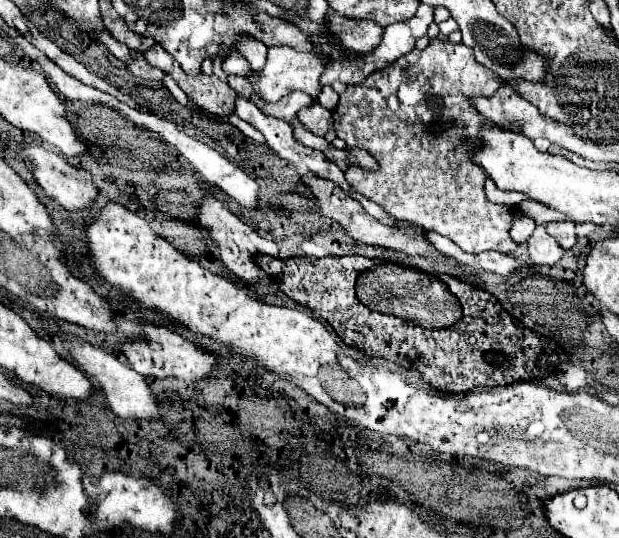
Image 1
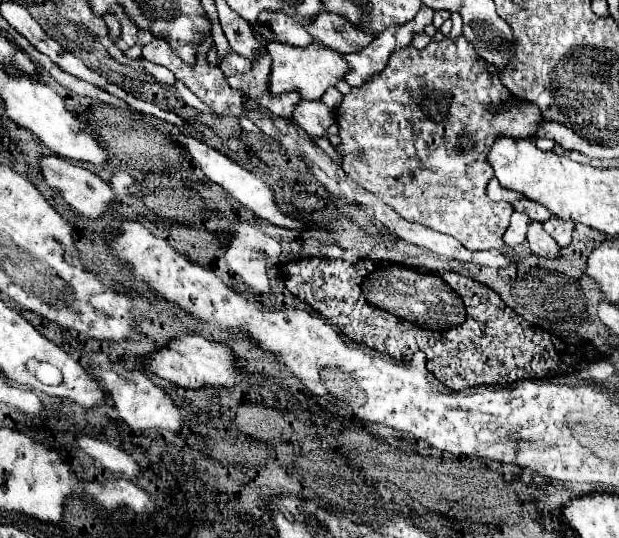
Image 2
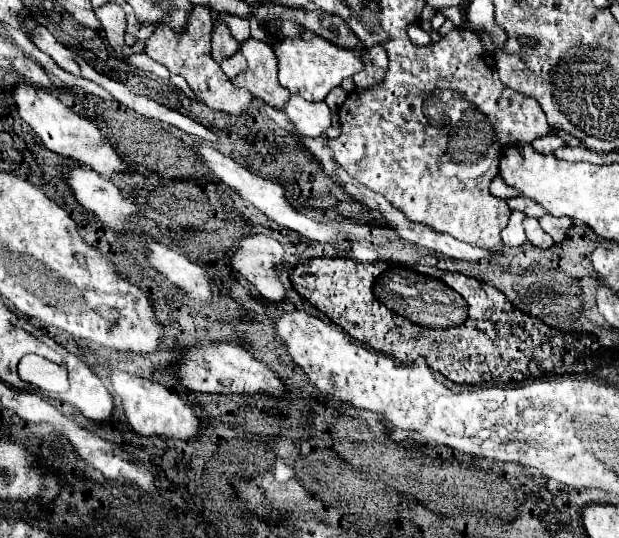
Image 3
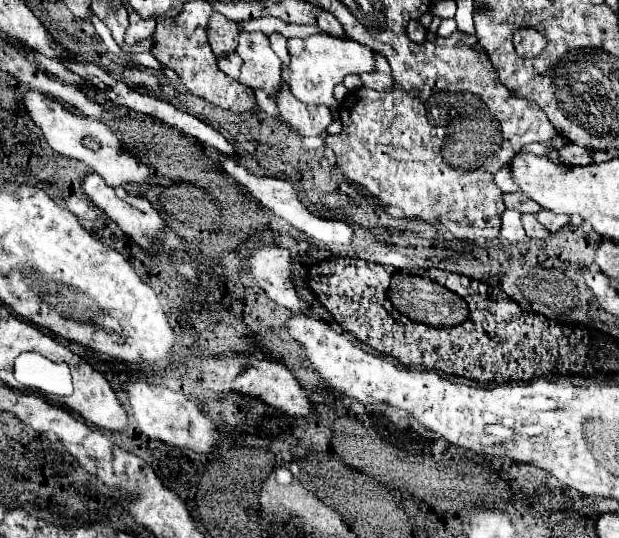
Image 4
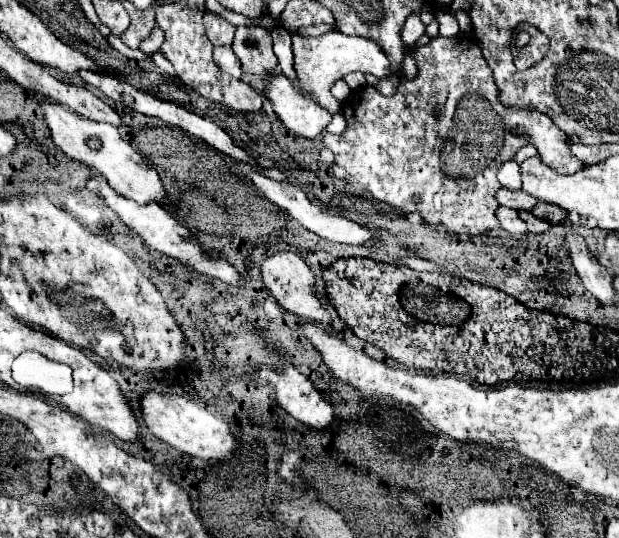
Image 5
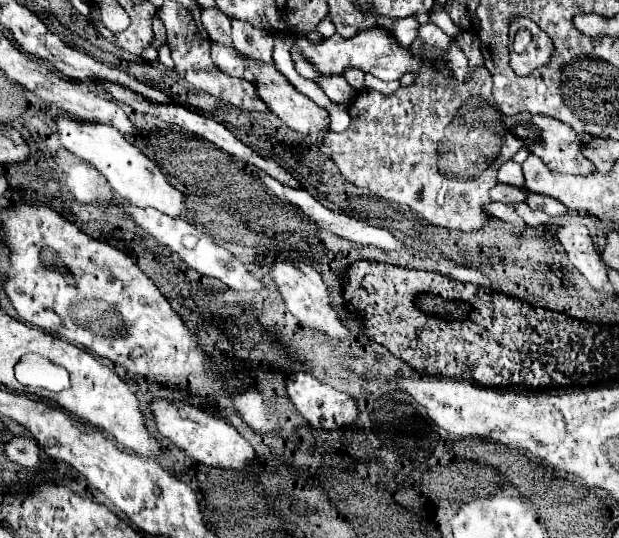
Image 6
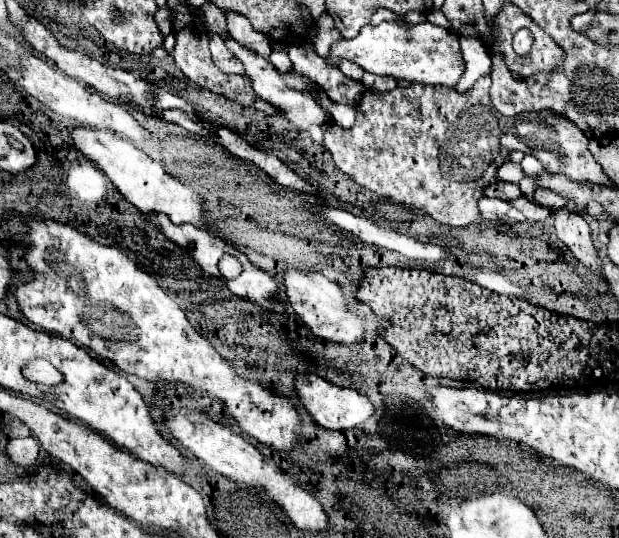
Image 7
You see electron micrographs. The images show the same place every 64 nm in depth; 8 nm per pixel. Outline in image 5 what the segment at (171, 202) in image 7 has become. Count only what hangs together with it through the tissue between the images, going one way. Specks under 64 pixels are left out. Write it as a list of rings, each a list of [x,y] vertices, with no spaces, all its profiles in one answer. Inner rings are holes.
[[[40,102],[38,106],[40,106],[44,122],[50,130],[52,142],[58,150],[62,150],[66,156],[98,170],[116,192],[120,192],[122,196],[126,196],[138,204],[148,204],[148,202],[164,204],[166,202],[162,180],[156,174],[156,168],[150,166],[128,142],[124,142],[112,124],[92,122],[78,114],[70,114],[70,110],[66,106],[60,106],[54,102]]]

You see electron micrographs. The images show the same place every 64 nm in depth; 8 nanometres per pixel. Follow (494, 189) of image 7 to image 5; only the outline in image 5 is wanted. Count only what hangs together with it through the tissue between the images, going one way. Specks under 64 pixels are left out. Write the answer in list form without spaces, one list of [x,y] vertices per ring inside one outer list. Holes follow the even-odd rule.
[[[502,188],[496,194],[496,198],[502,206],[514,208],[514,210],[532,210],[536,206],[536,198],[528,196],[524,190],[506,190],[506,188]]]

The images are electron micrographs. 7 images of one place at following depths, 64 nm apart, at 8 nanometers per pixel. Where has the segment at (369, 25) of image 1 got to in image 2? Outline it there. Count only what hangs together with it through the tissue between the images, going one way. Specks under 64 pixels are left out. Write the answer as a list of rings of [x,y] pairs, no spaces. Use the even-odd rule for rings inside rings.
[[[330,12],[318,14],[312,22],[304,22],[304,26],[324,46],[340,54],[360,52],[376,38],[374,32],[364,32],[360,26],[352,26],[346,18]]]

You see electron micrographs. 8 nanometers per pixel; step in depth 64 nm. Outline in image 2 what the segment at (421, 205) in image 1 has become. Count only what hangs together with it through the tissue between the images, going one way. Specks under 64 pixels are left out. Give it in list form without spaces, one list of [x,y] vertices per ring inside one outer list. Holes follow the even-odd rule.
[[[460,36],[458,40],[450,40],[450,38],[444,38],[442,42],[432,42],[428,44],[428,48],[424,50],[416,50],[416,48],[406,48],[404,52],[394,52],[390,56],[390,62],[388,66],[380,72],[380,74],[374,74],[368,82],[364,82],[360,88],[352,88],[344,100],[340,102],[340,106],[336,108],[336,124],[338,124],[338,136],[342,140],[342,144],[338,146],[340,154],[344,156],[342,158],[342,168],[346,172],[346,176],[350,176],[356,184],[360,184],[362,188],[366,188],[368,192],[376,194],[378,198],[382,198],[384,204],[388,204],[390,208],[394,208],[404,220],[408,222],[418,222],[422,226],[428,226],[432,230],[438,230],[442,234],[448,234],[452,238],[456,238],[462,246],[466,246],[468,250],[504,250],[506,244],[502,240],[508,224],[510,224],[510,216],[514,212],[514,208],[508,204],[508,202],[492,202],[488,196],[486,196],[486,184],[488,180],[494,176],[494,170],[490,168],[490,164],[484,160],[486,154],[488,154],[488,148],[492,146],[492,142],[498,138],[498,136],[514,136],[514,138],[532,138],[532,134],[536,132],[540,120],[542,120],[542,114],[538,110],[538,106],[530,104],[530,102],[524,102],[520,108],[508,108],[508,112],[496,112],[496,114],[490,114],[486,110],[488,104],[500,104],[504,100],[508,100],[512,94],[508,88],[502,86],[500,82],[500,76],[498,76],[498,70],[494,66],[490,66],[488,62],[482,62],[482,58],[478,58],[478,54],[474,52],[472,44],[464,40],[464,36]],[[454,146],[460,148],[460,150],[466,150],[466,148],[472,148],[474,150],[474,156],[476,160],[454,160]]]

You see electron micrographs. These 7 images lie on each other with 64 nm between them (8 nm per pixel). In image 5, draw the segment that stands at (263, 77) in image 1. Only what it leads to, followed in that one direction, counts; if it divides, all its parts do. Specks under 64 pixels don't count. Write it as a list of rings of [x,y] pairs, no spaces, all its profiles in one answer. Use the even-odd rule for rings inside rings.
[[[330,30],[318,38],[302,38],[298,34],[292,34],[292,52],[294,52],[294,72],[300,82],[300,88],[296,90],[302,96],[320,104],[322,108],[326,108],[330,114],[340,112],[340,104],[336,104],[336,98],[330,92],[330,86],[336,80],[358,70],[364,74],[374,74],[376,78],[386,78],[388,74],[396,74],[386,54],[374,40],[360,36],[346,36],[340,34],[338,30]]]

